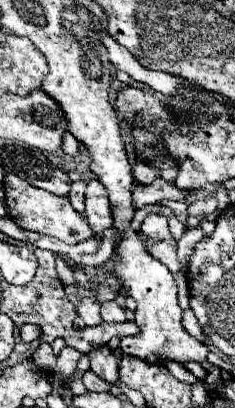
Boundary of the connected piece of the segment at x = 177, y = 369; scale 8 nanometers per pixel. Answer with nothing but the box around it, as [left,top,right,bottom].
[164,360,198,384]

